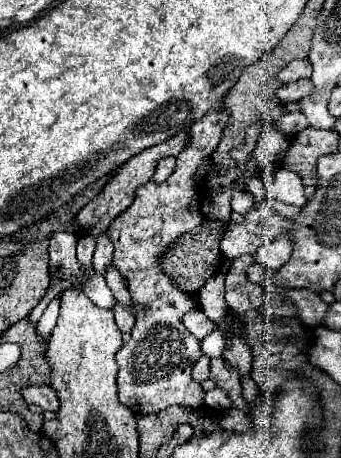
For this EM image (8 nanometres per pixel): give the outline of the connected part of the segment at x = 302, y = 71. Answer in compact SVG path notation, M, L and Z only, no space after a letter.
M293 61L281 69L283 83L299 81L301 77L309 77L309 75L311 75L311 63L307 63L307 61Z

